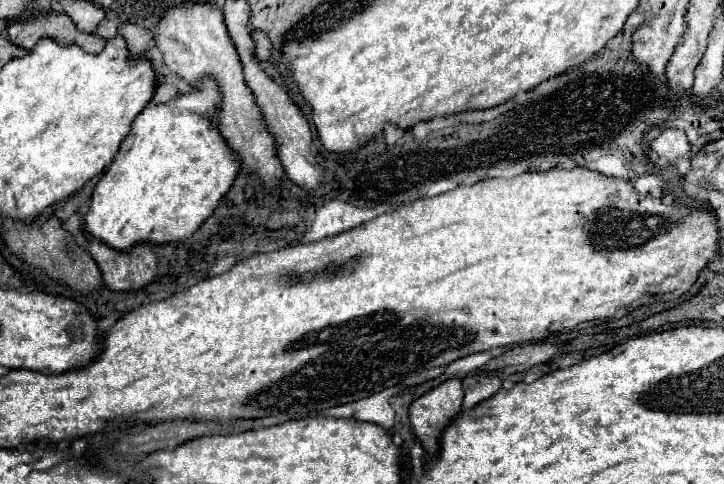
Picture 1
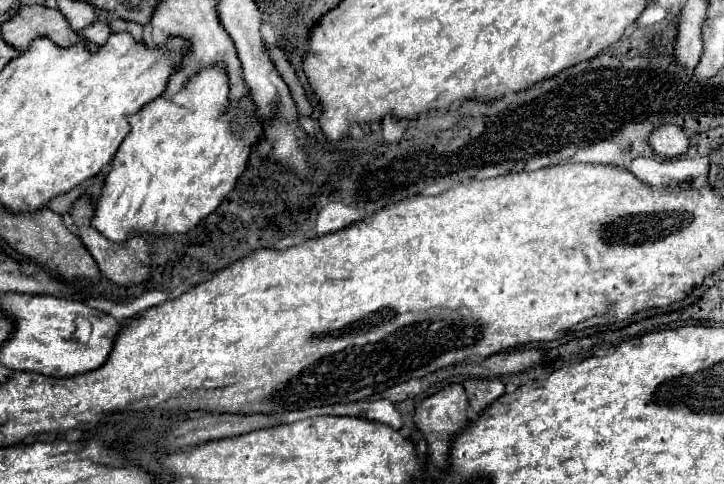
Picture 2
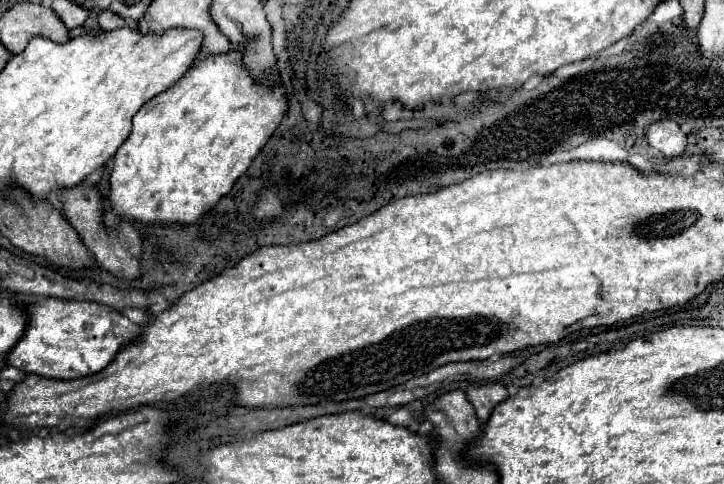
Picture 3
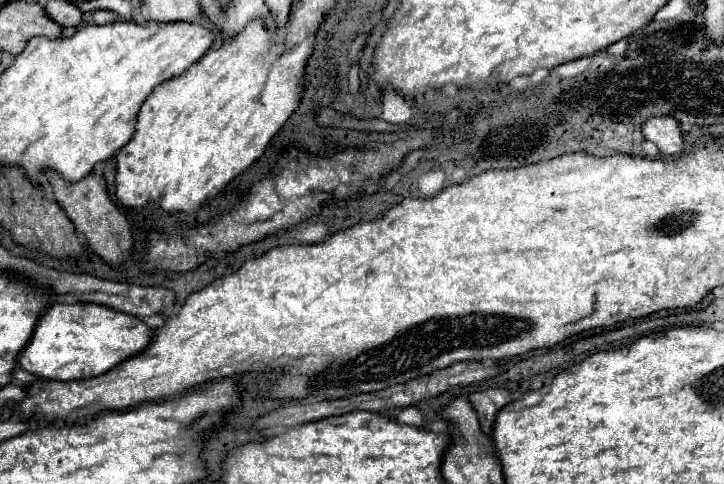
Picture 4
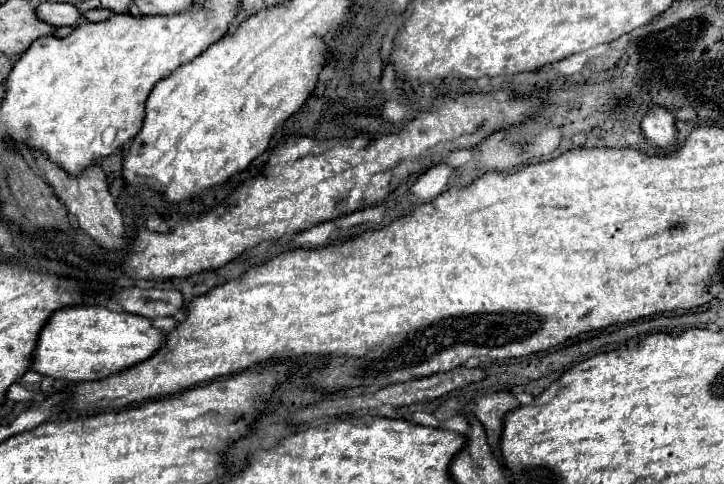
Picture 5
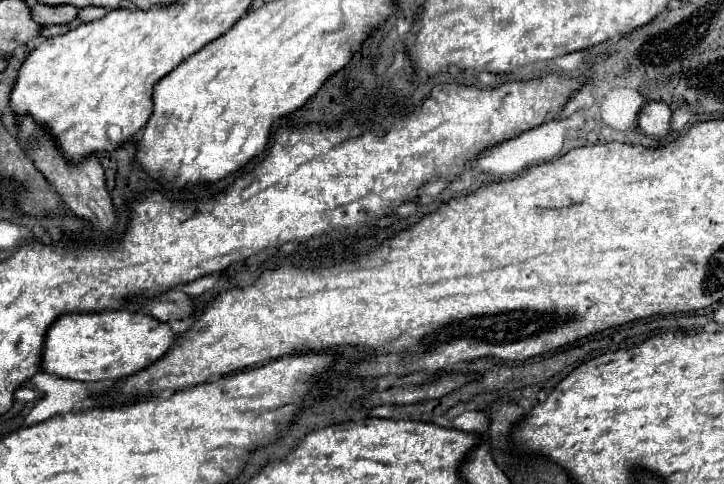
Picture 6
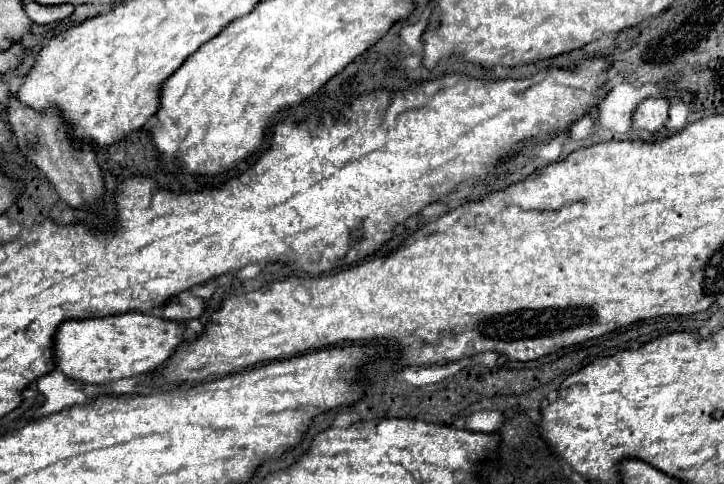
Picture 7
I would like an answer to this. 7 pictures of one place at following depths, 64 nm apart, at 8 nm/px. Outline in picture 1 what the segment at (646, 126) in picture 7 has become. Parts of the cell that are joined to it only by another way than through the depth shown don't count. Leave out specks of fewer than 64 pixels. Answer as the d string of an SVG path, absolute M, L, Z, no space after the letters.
M666 128L660 134L656 134L656 138L652 140L650 146L660 158L664 158L668 164L676 164L682 158L690 156L690 144L688 138L682 130L676 128Z

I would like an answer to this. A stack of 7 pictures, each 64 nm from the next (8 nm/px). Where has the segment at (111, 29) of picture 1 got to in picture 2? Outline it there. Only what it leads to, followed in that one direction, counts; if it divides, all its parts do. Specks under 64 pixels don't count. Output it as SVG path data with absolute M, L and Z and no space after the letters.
M98 20L98 22L94 22L92 28L88 26L88 30L82 30L80 34L82 34L84 38L96 42L96 44L104 44L104 40L112 34L112 30L108 28L108 22L106 22L106 20Z

